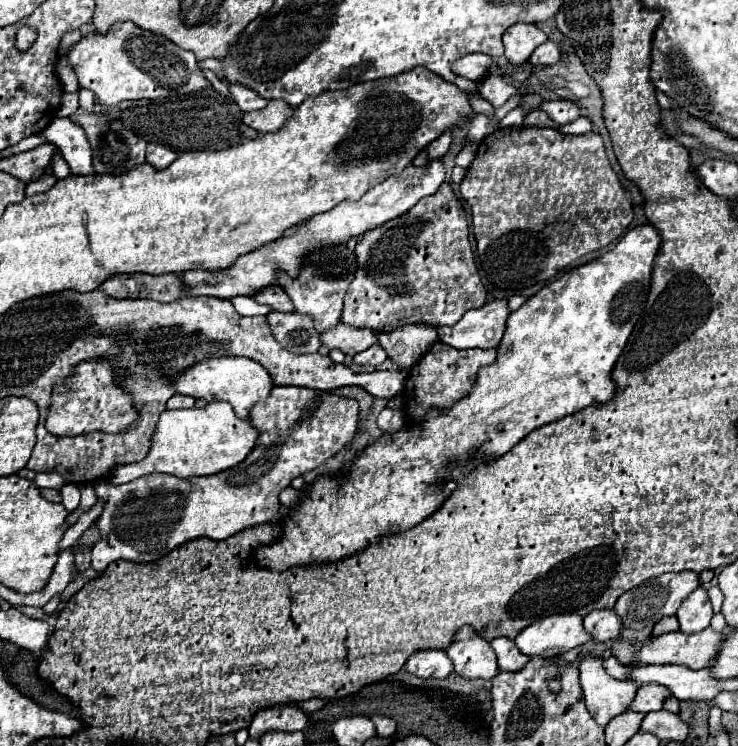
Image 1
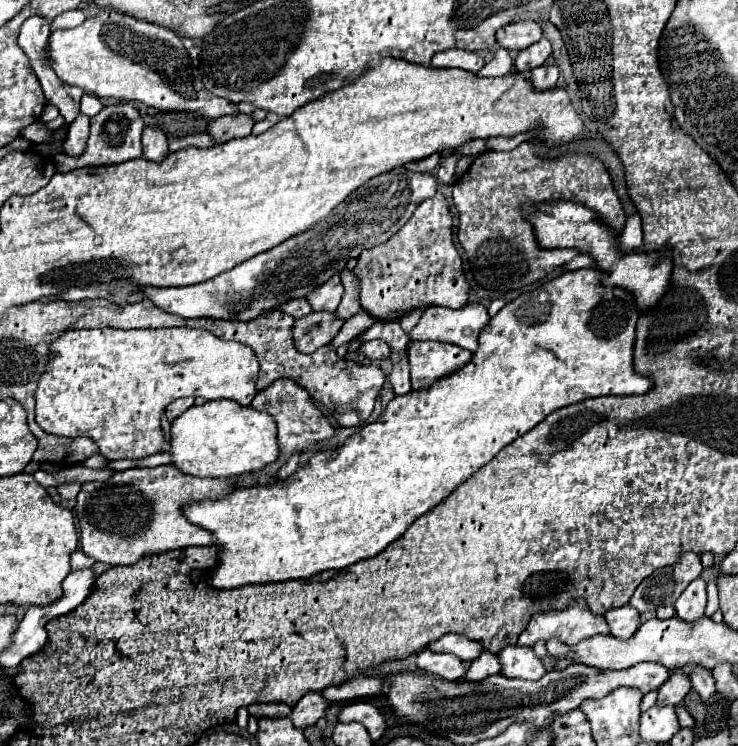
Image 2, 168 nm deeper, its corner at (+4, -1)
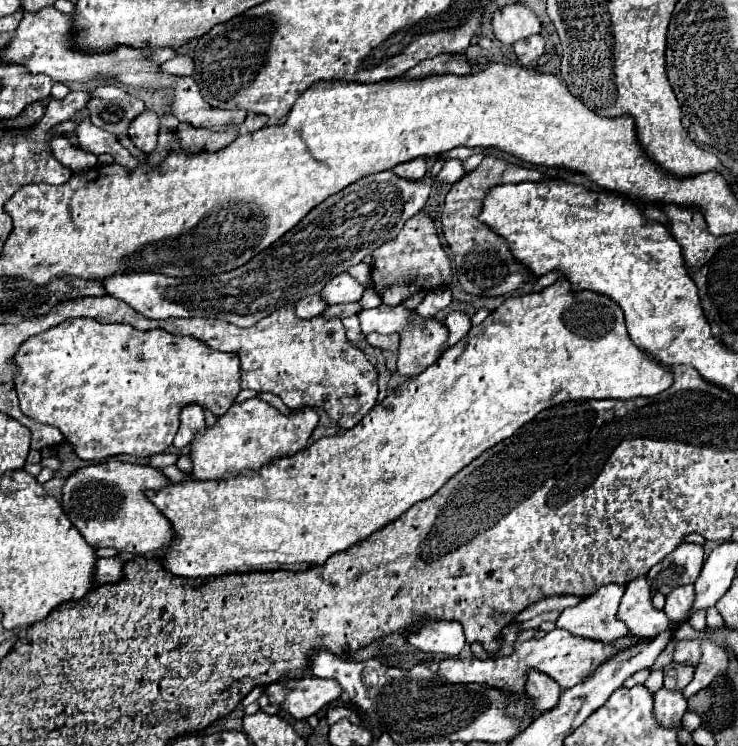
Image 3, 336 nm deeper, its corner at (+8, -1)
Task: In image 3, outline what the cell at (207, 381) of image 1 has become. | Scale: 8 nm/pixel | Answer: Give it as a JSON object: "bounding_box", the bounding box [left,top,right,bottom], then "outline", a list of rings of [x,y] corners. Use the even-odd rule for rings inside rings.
{"bounding_box":[12,317,240,461],"outline":[[[90,317],[66,319],[60,325],[56,325],[54,329],[48,329],[48,331],[44,331],[40,335],[30,337],[28,341],[24,341],[20,345],[20,349],[14,353],[12,361],[16,365],[14,387],[16,387],[16,393],[18,393],[18,399],[20,399],[22,413],[28,415],[30,419],[36,419],[40,423],[48,423],[48,425],[54,425],[56,429],[60,429],[60,433],[72,445],[74,453],[80,459],[84,459],[84,461],[102,461],[102,459],[118,457],[118,455],[142,455],[142,457],[150,457],[150,455],[162,453],[168,445],[172,445],[172,439],[178,433],[182,407],[186,407],[190,403],[196,403],[202,409],[212,411],[214,417],[222,417],[228,411],[228,407],[234,403],[236,395],[240,393],[240,361],[238,361],[236,355],[214,351],[214,349],[210,349],[206,343],[202,343],[198,339],[170,335],[168,331],[162,331],[162,329],[140,331],[140,329],[134,329],[134,327],[124,325],[124,323],[100,323],[100,321],[90,319]]]}

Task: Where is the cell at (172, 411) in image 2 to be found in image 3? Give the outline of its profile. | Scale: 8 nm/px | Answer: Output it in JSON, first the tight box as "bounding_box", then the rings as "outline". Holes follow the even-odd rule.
{"bounding_box":[174,405,206,449],"outline":[[[186,405],[180,413],[180,429],[178,429],[178,435],[174,439],[174,445],[180,449],[180,447],[186,447],[188,443],[194,441],[194,435],[202,433],[206,429],[204,425],[204,413],[202,413],[202,407],[198,405]]]}

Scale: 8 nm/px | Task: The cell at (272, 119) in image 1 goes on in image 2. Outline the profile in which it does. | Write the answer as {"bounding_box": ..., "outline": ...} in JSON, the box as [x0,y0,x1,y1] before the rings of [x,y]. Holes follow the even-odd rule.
{"bounding_box":[208,113,254,143],"outline":[[[238,113],[238,115],[226,115],[226,117],[220,117],[220,119],[214,119],[210,123],[208,133],[218,143],[224,143],[224,141],[230,141],[234,137],[248,137],[252,127],[254,127],[254,119],[250,119],[244,113]]]}

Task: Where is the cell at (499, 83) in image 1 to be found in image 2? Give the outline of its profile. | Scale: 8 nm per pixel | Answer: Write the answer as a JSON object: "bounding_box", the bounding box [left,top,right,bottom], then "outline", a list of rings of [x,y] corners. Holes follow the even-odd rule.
{"bounding_box":[476,49,512,77],"outline":[[[498,49],[494,59],[488,61],[476,75],[478,77],[504,77],[504,75],[510,73],[510,69],[512,69],[512,59],[510,59],[508,51],[506,49]]]}

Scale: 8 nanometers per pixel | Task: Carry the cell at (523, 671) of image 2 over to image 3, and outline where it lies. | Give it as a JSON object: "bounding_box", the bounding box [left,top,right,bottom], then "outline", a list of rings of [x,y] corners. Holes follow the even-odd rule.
{"bounding_box":[526,671,560,713],"outline":[[[540,671],[528,673],[526,691],[536,701],[534,709],[540,711],[540,713],[546,713],[546,711],[550,711],[552,707],[558,705],[558,699],[560,699],[558,683],[554,683],[554,679],[550,679],[548,675],[544,675]]]}

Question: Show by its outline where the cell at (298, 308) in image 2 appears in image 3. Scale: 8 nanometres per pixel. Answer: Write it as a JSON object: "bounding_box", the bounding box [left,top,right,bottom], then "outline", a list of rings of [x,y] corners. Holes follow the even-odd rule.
{"bounding_box":[296,295,328,319],"outline":[[[308,295],[306,299],[300,299],[296,303],[296,315],[300,319],[310,319],[310,317],[316,317],[320,315],[324,309],[328,307],[328,303],[322,299],[322,295]]]}

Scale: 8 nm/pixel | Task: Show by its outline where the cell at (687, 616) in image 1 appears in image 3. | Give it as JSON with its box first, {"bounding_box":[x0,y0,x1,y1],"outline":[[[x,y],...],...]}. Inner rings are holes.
{"bounding_box":[664,585,694,621],"outline":[[[682,585],[666,595],[664,613],[668,615],[670,621],[684,621],[692,609],[692,603],[694,603],[694,587]]]}

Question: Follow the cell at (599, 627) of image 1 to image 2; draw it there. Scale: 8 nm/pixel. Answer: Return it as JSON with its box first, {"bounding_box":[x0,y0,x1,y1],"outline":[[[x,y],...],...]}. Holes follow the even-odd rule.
{"bounding_box":[604,605,640,639],"outline":[[[622,605],[622,607],[606,611],[604,619],[610,625],[610,635],[614,635],[616,639],[632,637],[636,629],[640,627],[640,615],[630,605]]]}

